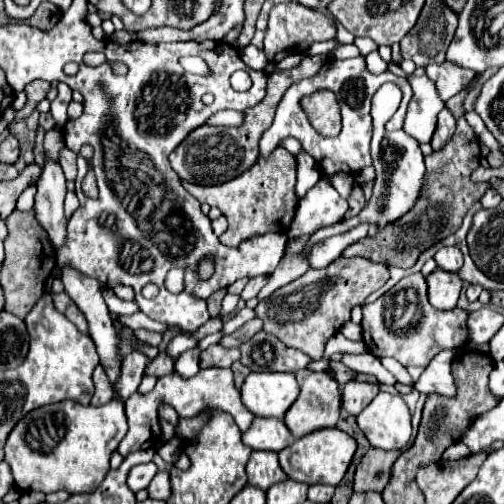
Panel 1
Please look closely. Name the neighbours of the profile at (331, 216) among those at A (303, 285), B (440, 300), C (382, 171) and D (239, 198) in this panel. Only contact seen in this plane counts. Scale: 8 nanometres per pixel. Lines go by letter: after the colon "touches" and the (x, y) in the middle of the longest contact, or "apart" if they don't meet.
A: apart
B: apart
C: touches (326, 226)
D: touches (293, 217)

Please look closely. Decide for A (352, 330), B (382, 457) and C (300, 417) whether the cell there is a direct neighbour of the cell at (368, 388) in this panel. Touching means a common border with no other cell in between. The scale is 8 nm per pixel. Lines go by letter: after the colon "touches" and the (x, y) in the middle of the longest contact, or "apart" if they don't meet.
A: apart
B: apart
C: touches (340, 395)

